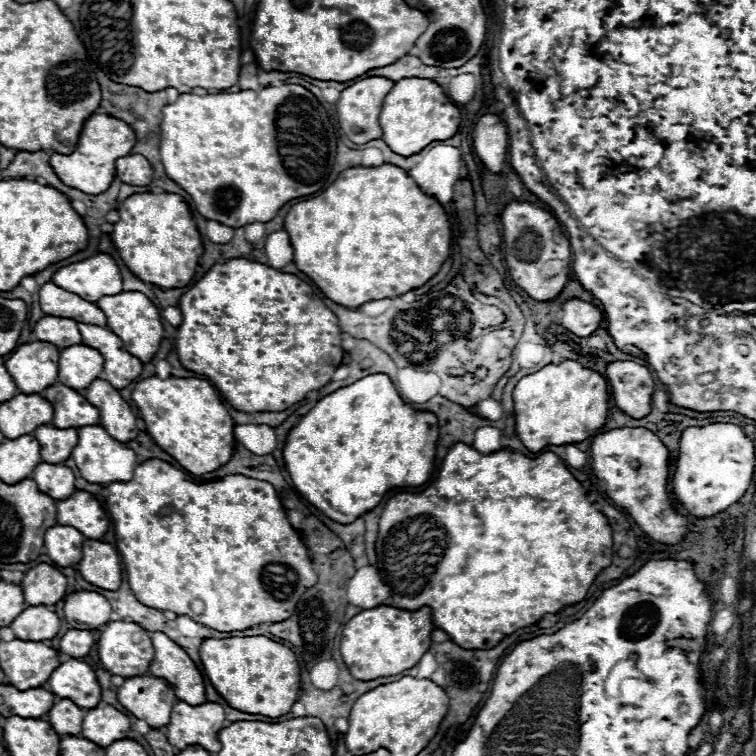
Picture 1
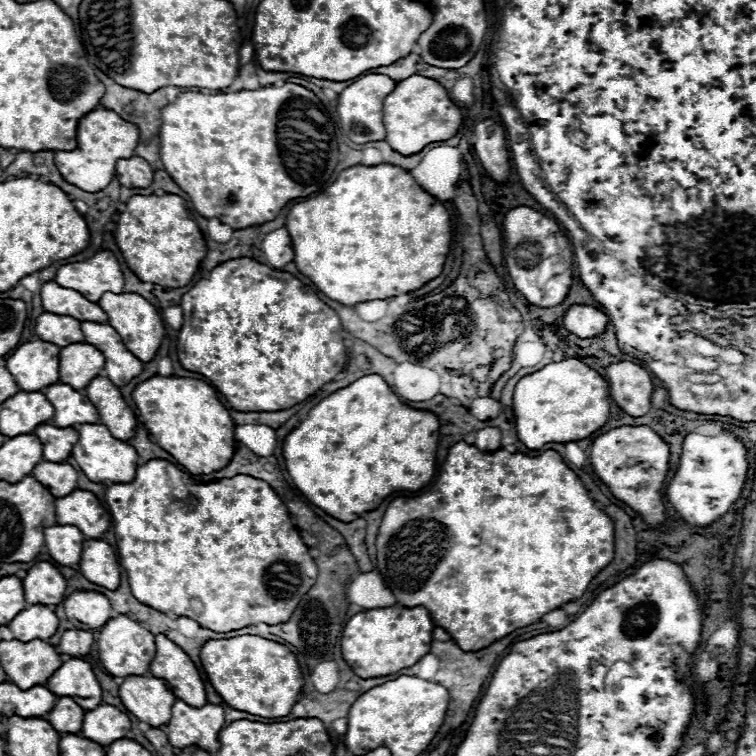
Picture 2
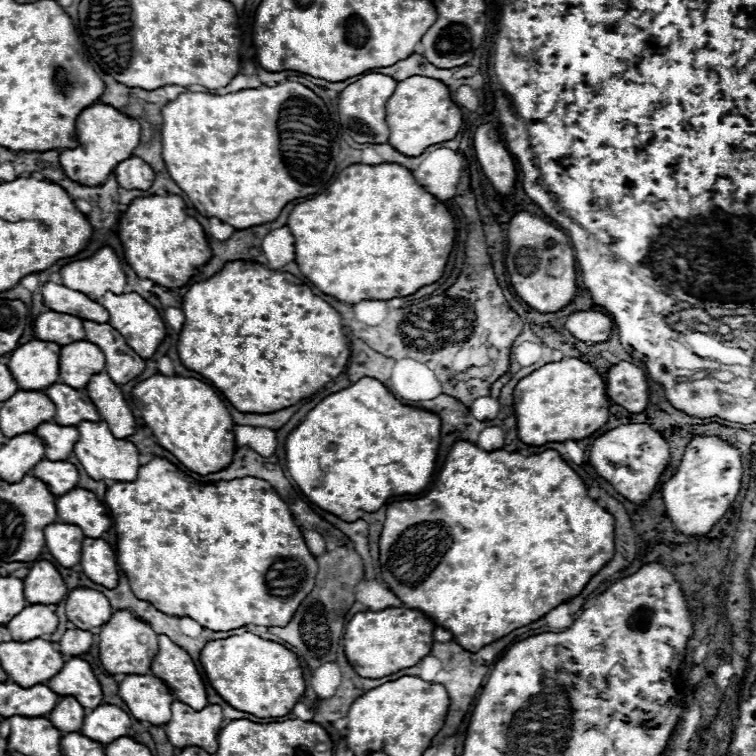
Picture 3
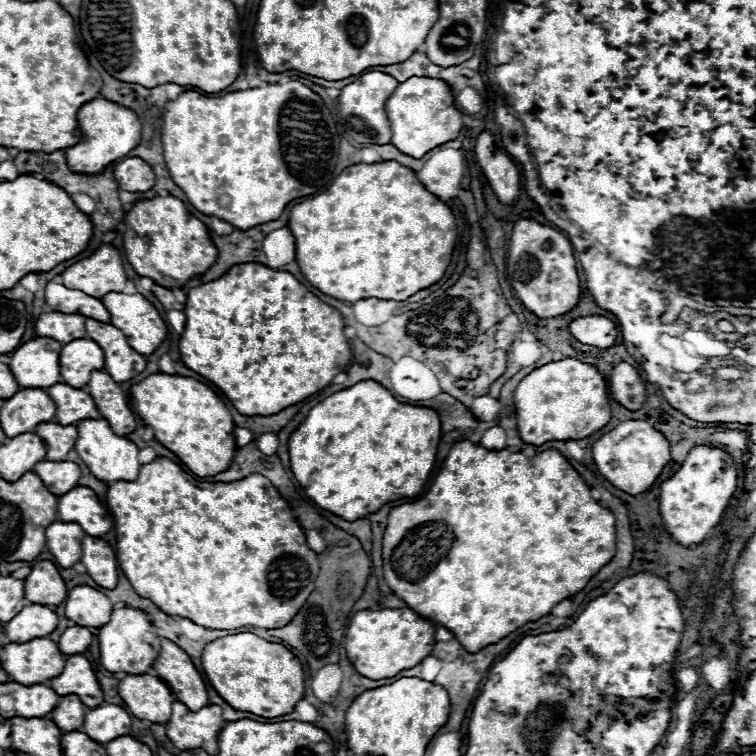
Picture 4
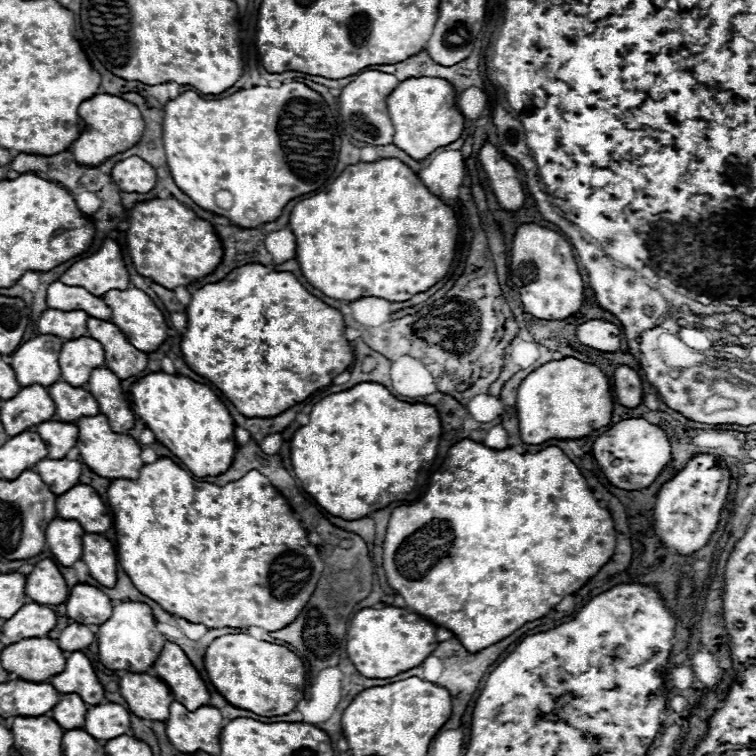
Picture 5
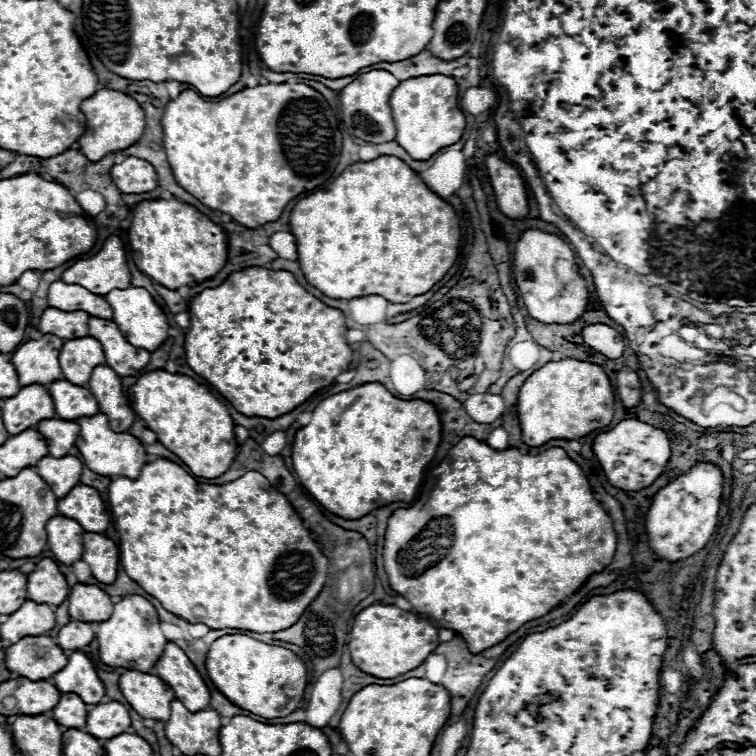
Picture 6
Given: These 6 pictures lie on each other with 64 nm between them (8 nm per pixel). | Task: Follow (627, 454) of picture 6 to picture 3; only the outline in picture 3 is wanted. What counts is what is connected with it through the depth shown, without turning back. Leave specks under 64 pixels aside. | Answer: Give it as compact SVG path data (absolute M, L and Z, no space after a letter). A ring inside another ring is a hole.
M622 424L604 436L596 438L590 448L590 464L608 480L616 492L632 502L648 500L660 482L660 476L670 460L668 442L648 424Z

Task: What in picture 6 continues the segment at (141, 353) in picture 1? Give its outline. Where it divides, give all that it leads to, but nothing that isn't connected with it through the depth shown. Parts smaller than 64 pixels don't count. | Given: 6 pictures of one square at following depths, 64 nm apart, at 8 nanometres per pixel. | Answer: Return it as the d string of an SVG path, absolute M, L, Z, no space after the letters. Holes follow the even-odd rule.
M126 288L126 290L112 290L104 296L108 304L112 304L114 316L112 320L118 324L120 332L124 332L124 338L134 346L134 348L144 348L148 352L154 352L166 338L168 338L168 318L164 310L154 302L148 290L144 288Z

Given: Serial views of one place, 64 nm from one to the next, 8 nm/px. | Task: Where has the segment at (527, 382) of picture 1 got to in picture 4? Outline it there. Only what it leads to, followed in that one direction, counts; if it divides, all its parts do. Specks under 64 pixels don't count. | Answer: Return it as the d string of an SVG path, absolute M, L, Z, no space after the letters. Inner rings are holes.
M576 358L548 362L532 370L516 388L514 406L518 418L518 434L526 444L534 444L534 446L540 446L548 440L580 440L604 428L610 422L610 398L608 398L608 384L604 376L596 370L596 366L584 364Z

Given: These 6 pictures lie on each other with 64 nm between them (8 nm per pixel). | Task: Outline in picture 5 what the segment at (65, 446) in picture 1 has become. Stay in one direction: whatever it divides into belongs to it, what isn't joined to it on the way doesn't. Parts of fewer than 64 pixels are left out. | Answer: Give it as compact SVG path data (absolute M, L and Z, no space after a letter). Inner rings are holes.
M48 420L36 426L40 438L48 444L48 458L60 460L66 452L76 446L78 440L78 426L76 424L60 424L58 420Z

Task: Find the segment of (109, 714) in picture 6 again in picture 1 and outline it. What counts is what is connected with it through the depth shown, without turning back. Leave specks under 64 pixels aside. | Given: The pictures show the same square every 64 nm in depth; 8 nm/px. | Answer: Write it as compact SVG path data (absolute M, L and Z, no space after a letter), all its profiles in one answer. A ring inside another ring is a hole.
M100 704L86 712L80 736L106 748L116 740L124 740L128 736L128 730L130 730L130 720L126 714L118 712L114 706Z

